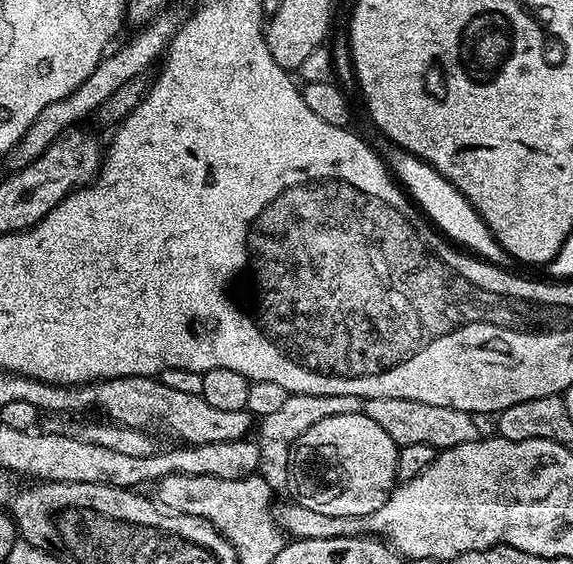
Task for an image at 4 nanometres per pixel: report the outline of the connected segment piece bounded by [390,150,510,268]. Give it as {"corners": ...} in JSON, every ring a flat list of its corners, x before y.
{"corners":[[396,150,393,153,390,164,399,183,406,189,407,195,418,205,421,213,449,241,463,246,469,253,479,256,480,259,486,260,490,264,496,264,499,268,509,267,510,257,504,247,492,237,492,231,486,227,483,218,472,209,468,199,445,176,438,174,438,170,430,167,425,160,411,156,409,152]]}

